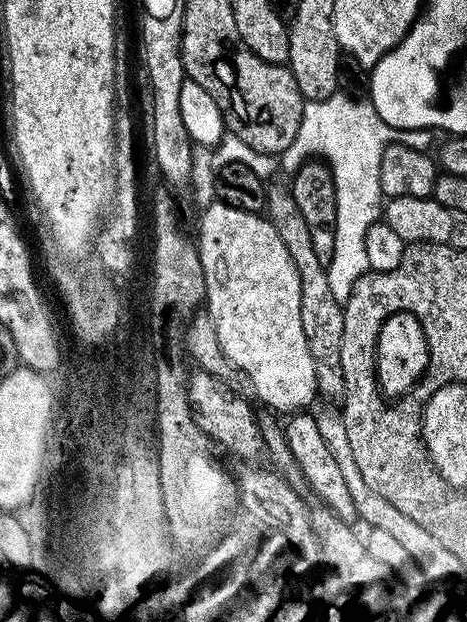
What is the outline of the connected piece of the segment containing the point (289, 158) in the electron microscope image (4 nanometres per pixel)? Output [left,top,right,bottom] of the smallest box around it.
[279,91,434,304]

